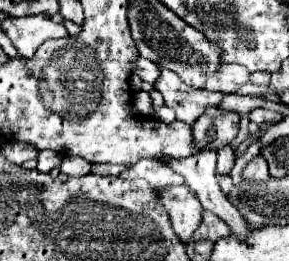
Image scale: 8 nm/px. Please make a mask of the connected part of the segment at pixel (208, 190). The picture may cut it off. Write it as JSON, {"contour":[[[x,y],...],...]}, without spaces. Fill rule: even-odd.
{"contour":[[[214,150],[198,152],[188,158],[176,158],[176,160],[160,156],[160,160],[164,160],[176,174],[184,176],[186,184],[198,194],[202,206],[212,214],[216,214],[218,218],[222,218],[230,226],[232,234],[236,234],[236,238],[246,240],[246,234],[250,234],[250,230],[254,228],[246,222],[246,218],[242,218],[240,210],[232,202],[228,202],[224,192],[220,190],[216,180]]]}

